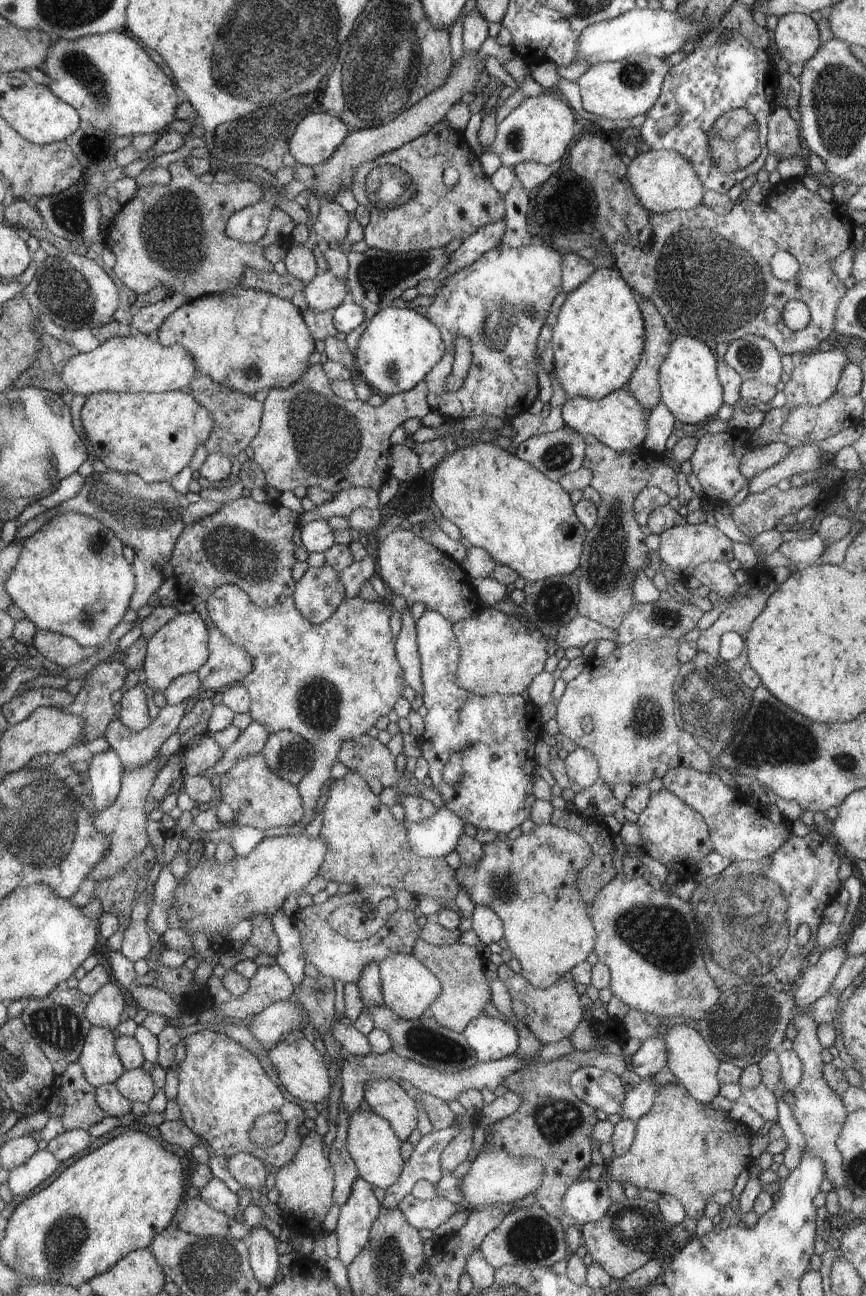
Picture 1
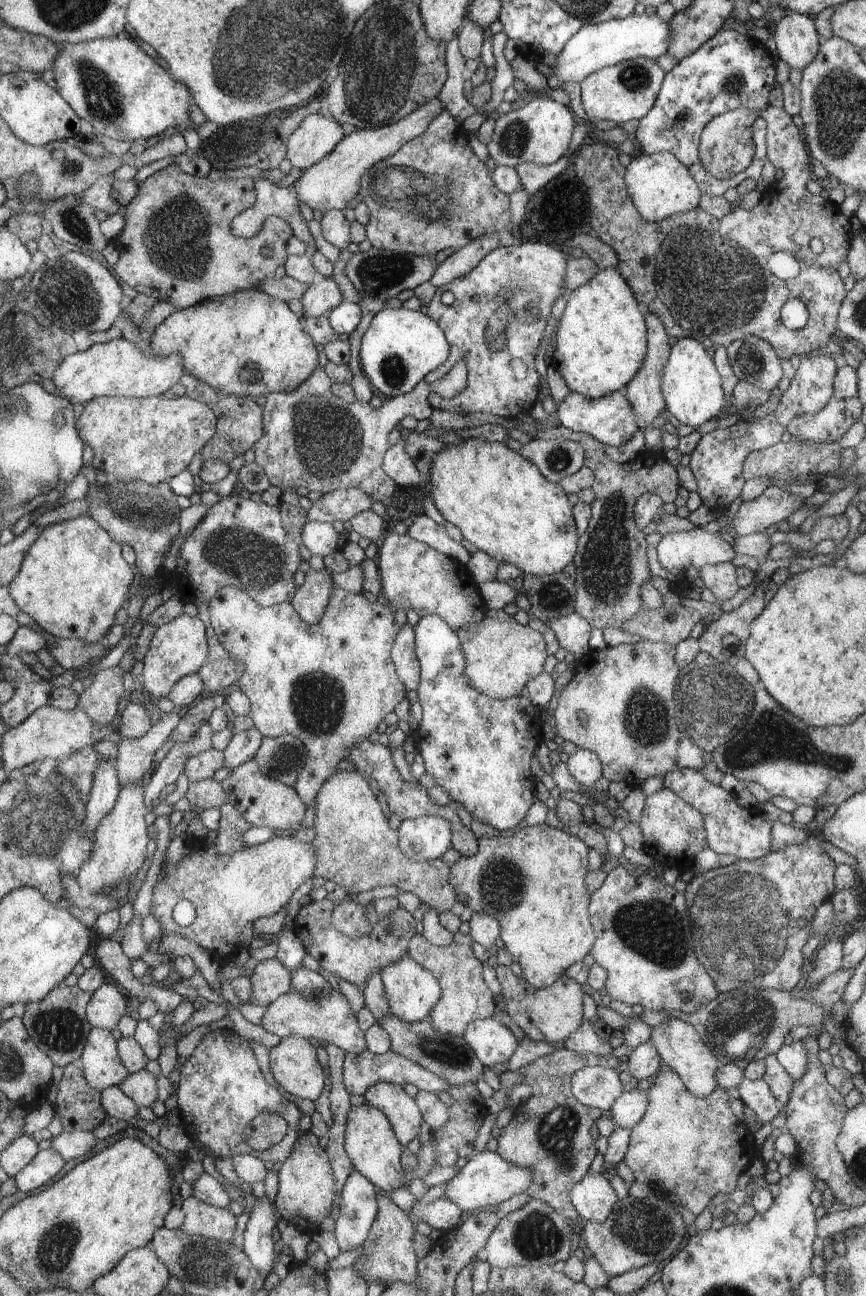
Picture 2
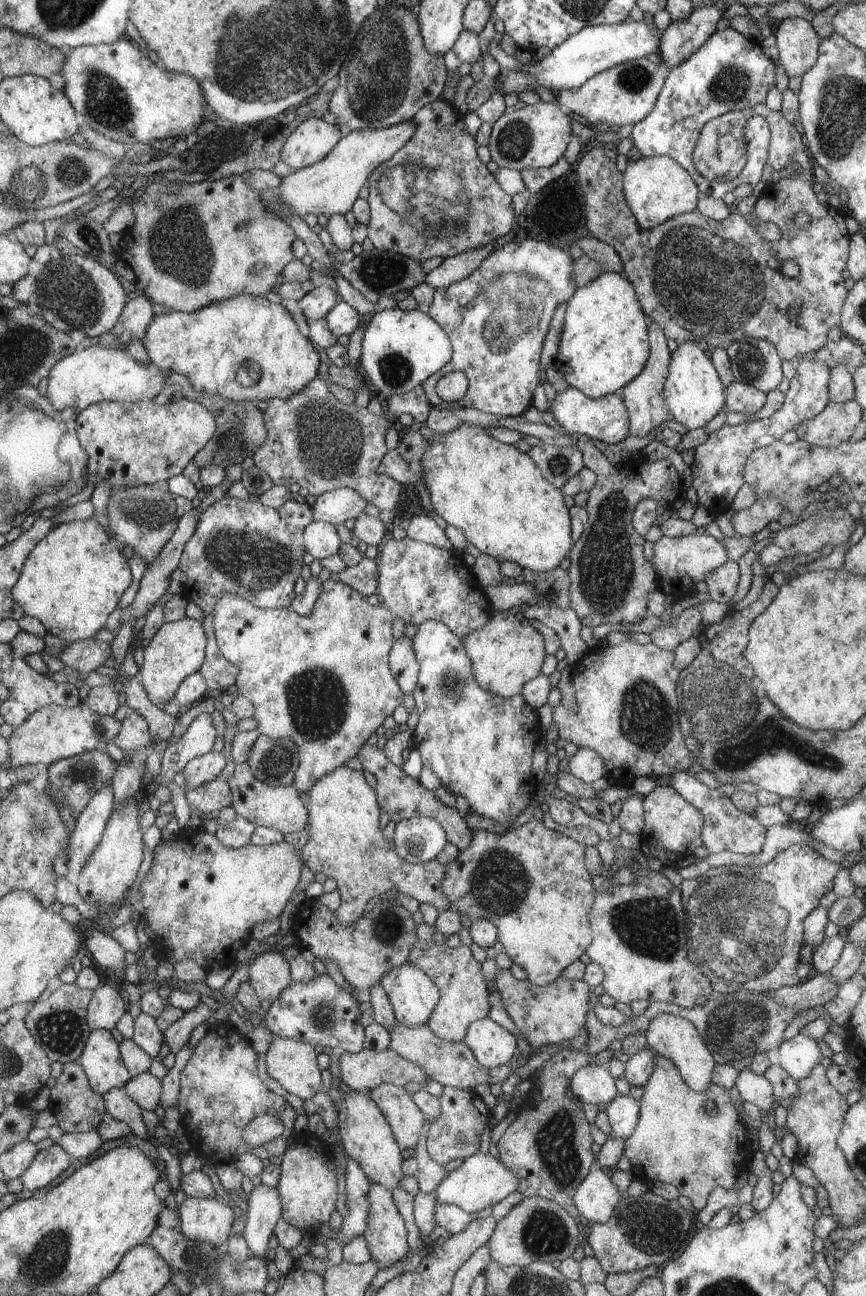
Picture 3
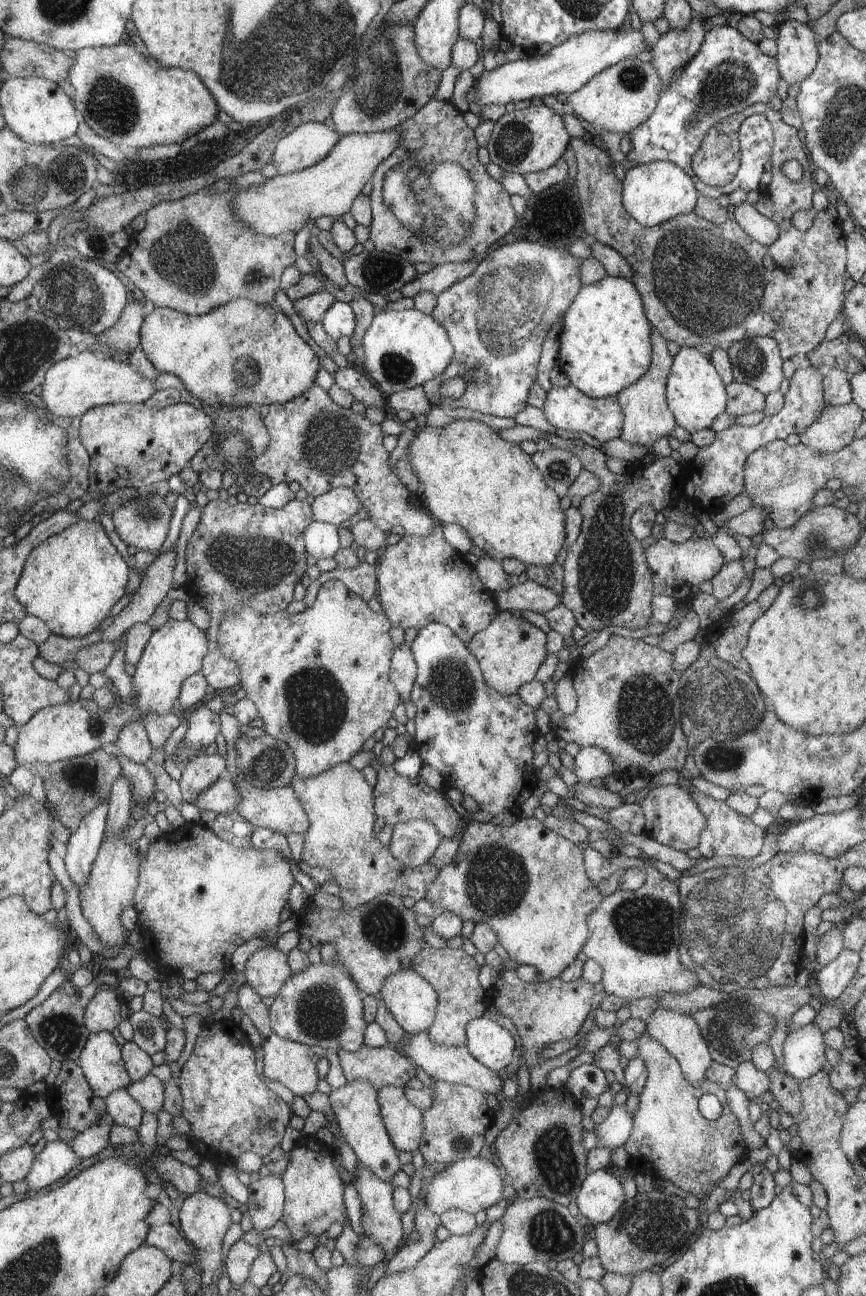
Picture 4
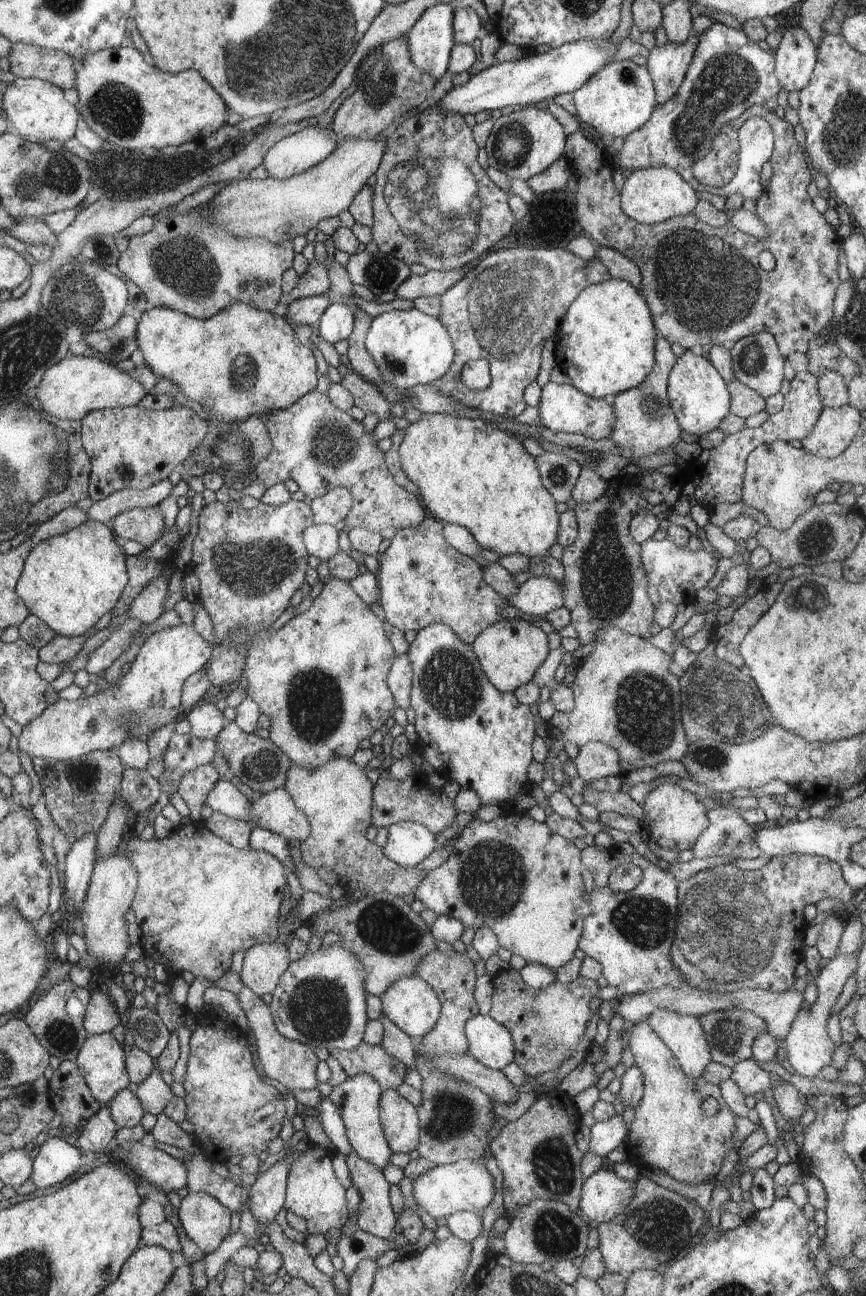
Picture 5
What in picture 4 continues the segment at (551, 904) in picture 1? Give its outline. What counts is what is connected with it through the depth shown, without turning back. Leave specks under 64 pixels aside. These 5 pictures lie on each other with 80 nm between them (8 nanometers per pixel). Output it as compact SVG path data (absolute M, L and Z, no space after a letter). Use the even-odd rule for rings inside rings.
M519 818L514 824L510 824L510 826L500 827L492 824L492 822L482 824L480 822L470 821L468 826L463 830L460 838L462 842L458 848L458 852L456 852L456 856L454 856L454 860L439 870L438 878L432 884L428 884L426 901L432 903L439 911L452 912L455 916L460 916L463 922L470 920L475 925L488 924L494 930L500 946L506 949L510 960L514 960L520 965L534 966L534 970L538 970L538 974L540 974L541 982L559 977L567 967L575 963L574 958L586 946L588 938L591 935L587 920L603 900L602 894L600 894L599 889L595 886L595 882L590 882L588 880L590 876L586 876L587 870L584 870L584 864L586 862L582 862L582 850L576 844L567 840L566 837L559 836L556 832L551 832L546 825L536 818Z

